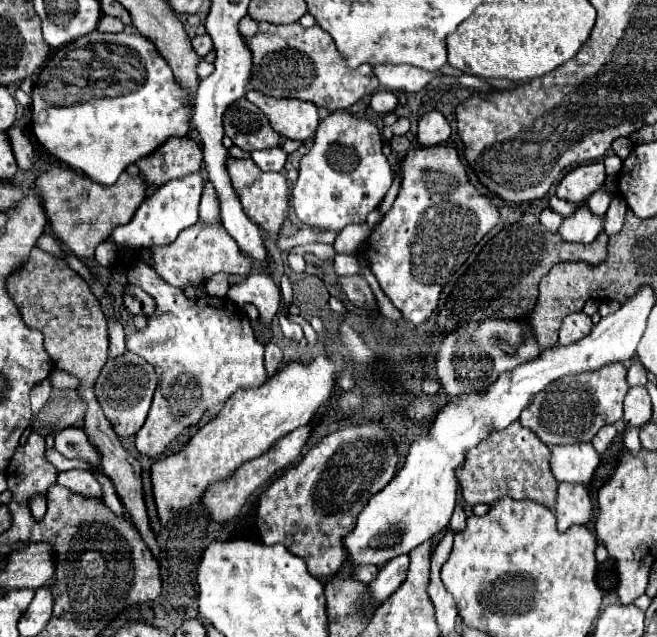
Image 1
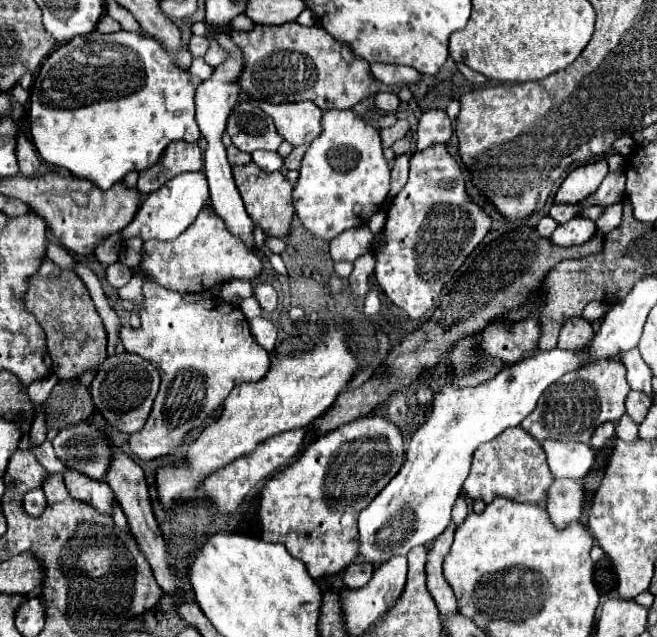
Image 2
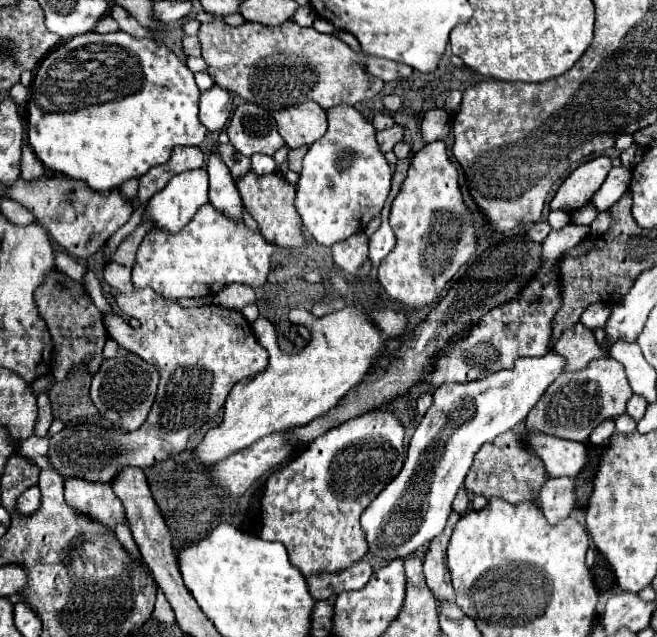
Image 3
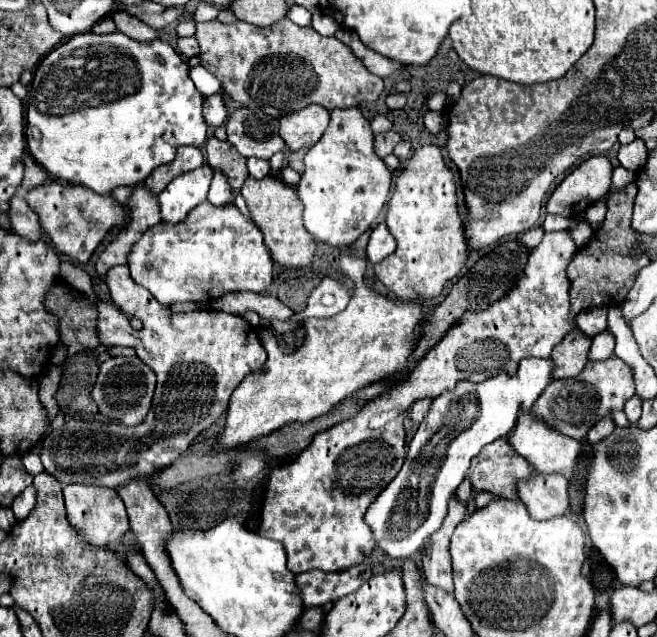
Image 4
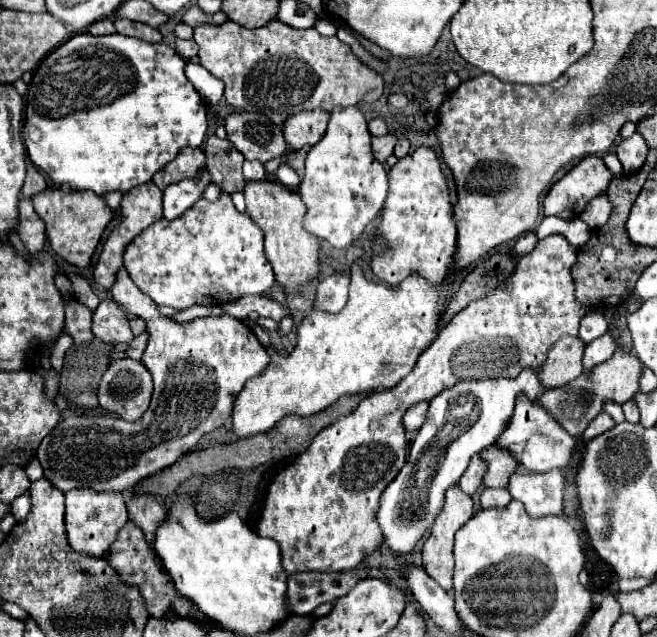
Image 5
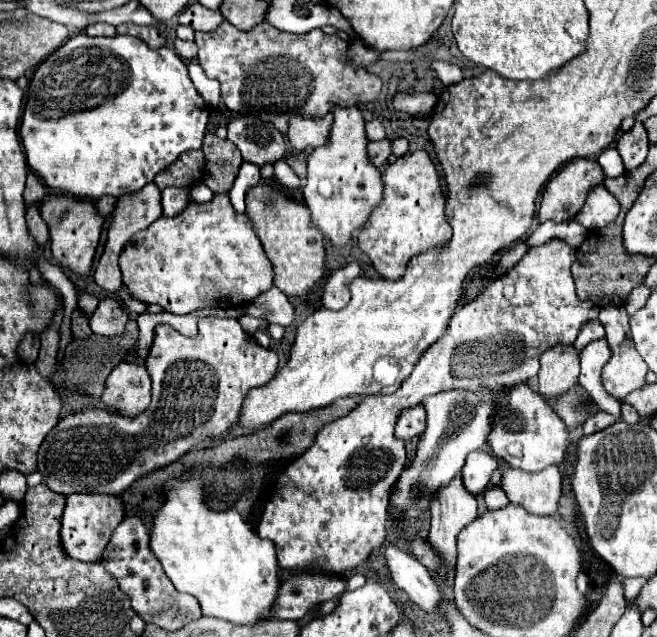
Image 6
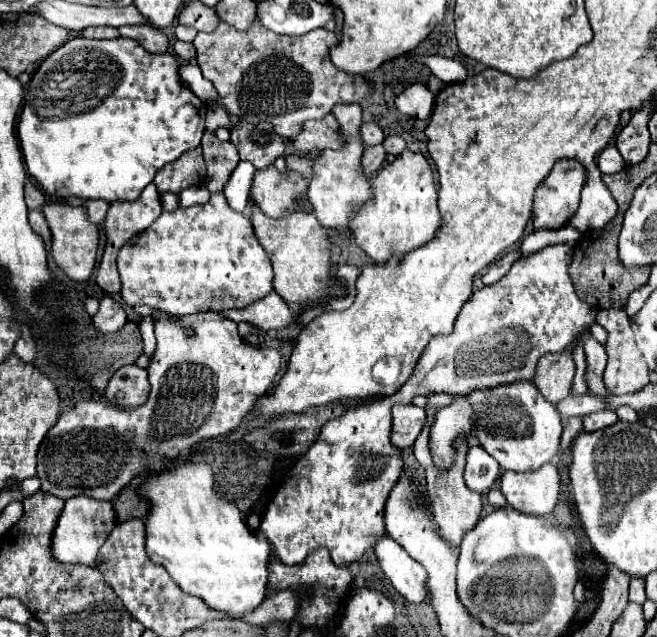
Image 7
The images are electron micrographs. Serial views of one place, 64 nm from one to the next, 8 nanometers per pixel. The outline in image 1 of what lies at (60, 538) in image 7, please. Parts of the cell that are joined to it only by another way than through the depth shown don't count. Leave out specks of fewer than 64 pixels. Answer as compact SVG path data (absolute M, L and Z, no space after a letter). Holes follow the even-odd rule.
M66 470L66 472L60 472L58 474L58 484L70 488L76 494L102 498L102 488L100 488L98 480L92 476L90 470Z

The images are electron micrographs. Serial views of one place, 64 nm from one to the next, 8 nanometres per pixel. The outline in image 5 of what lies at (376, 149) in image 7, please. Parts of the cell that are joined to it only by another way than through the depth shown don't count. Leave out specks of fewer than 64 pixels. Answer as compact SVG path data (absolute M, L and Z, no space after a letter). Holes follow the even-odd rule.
M384 134L384 136L374 136L372 138L372 154L376 160L386 162L386 158L392 154L394 144L396 144L396 136L394 134Z

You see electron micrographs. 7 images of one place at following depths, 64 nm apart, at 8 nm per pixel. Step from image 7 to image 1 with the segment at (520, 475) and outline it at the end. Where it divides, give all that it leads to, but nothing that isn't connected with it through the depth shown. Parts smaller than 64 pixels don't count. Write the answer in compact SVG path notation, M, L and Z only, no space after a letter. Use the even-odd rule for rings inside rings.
M560 482L556 518L560 532L566 532L572 526L588 526L594 518L594 504L588 488L582 484Z

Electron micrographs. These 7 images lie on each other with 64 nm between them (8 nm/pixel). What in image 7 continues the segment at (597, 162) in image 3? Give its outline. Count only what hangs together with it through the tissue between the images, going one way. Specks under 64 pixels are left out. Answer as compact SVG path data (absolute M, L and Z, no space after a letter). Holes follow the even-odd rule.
M563 158L552 168L552 174L538 186L534 198L534 228L560 228L564 226L580 206L580 192L586 186L586 170L575 159Z

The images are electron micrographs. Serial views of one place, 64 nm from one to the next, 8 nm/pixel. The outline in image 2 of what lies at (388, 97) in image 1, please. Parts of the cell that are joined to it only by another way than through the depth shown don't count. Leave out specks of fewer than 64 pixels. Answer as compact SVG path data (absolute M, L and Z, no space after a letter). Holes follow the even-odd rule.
M378 92L374 104L382 112L396 112L396 108L398 108L400 102L398 102L398 96L392 94L392 92Z

